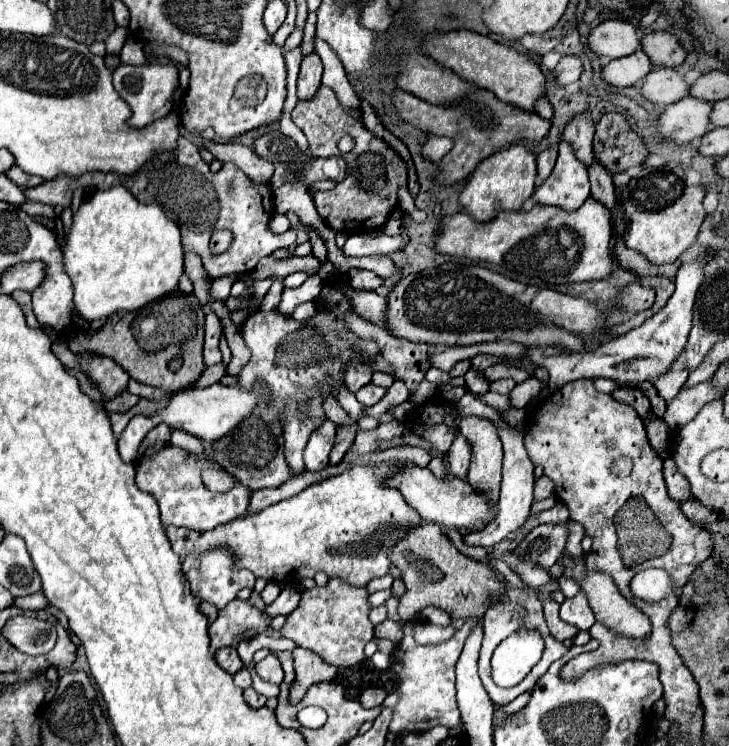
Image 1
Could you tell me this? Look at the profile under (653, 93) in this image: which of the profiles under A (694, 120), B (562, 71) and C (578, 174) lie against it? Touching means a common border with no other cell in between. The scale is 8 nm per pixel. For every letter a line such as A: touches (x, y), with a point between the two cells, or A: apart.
A: touches (675, 101)
B: apart
C: apart

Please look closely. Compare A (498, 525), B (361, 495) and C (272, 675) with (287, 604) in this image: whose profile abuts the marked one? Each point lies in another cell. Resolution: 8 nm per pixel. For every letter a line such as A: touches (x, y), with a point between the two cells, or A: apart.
A: apart
B: touches (290, 583)
C: apart

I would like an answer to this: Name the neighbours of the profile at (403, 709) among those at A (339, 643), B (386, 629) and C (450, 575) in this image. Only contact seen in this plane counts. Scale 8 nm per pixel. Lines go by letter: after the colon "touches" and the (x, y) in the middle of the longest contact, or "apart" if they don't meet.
A: apart
B: touches (401, 633)
C: touches (472, 617)

